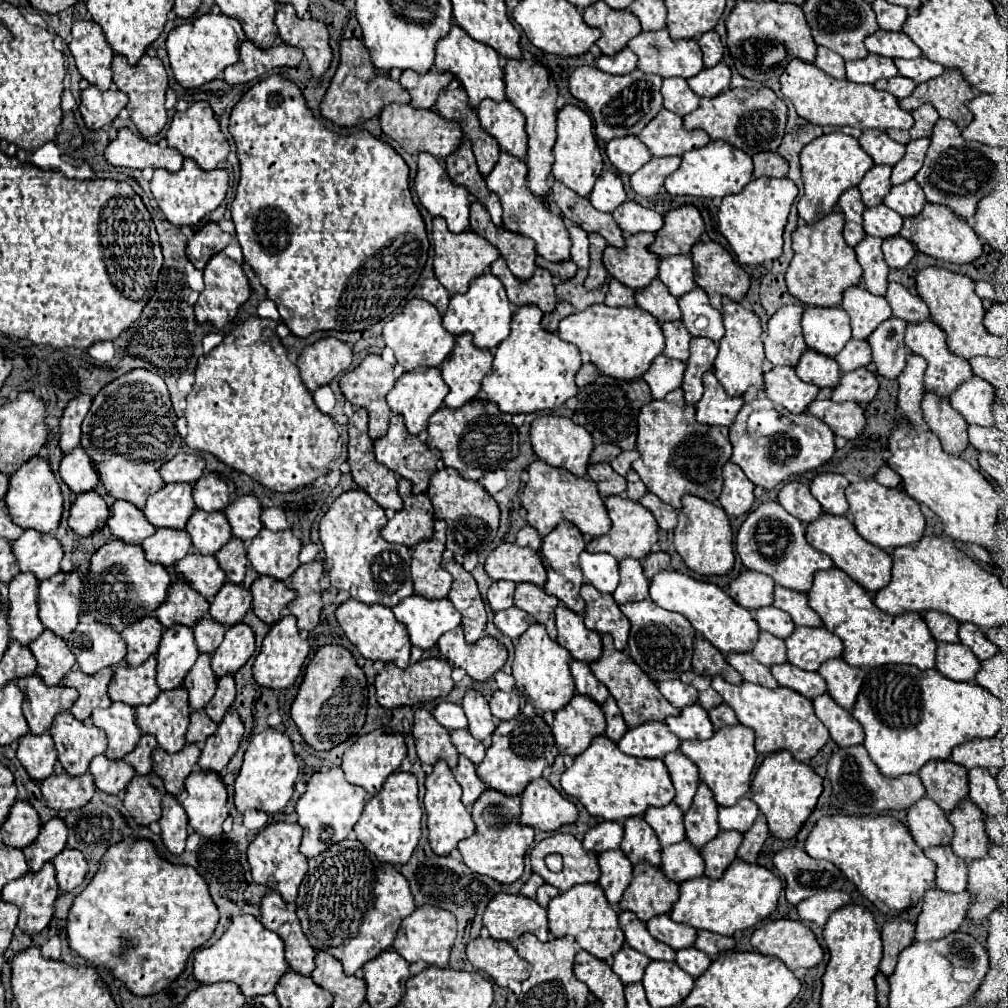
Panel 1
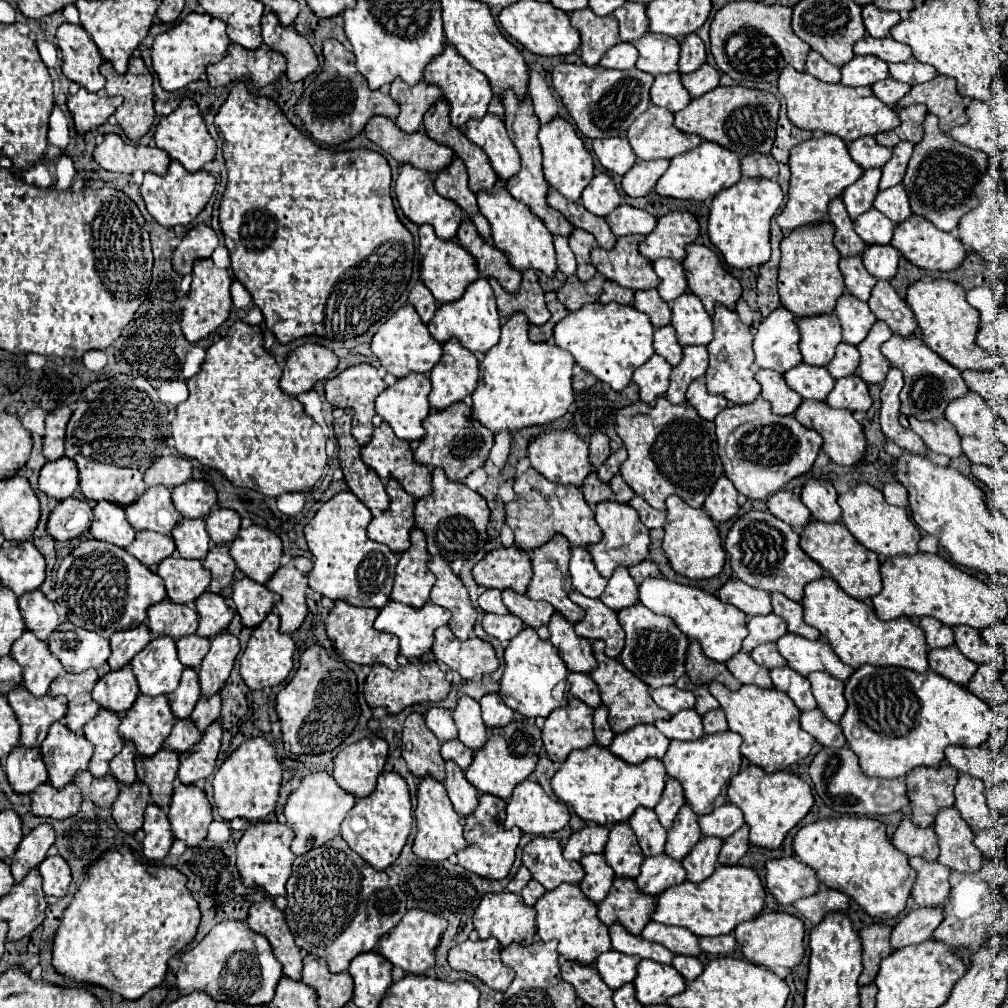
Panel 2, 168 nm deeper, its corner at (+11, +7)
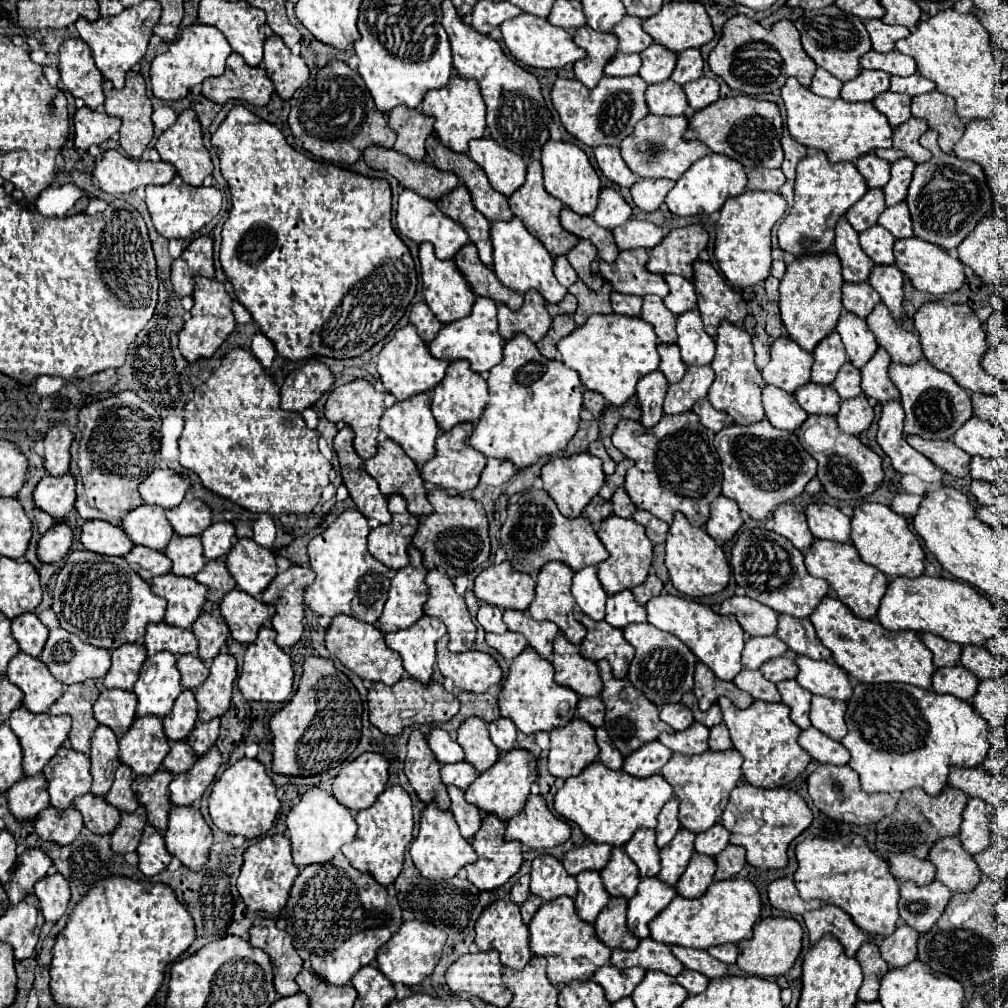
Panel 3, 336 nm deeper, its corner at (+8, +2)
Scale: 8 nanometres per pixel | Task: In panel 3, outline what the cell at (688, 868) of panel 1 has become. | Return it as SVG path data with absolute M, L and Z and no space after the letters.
M646 877L638 885L638 893L632 901L628 901L628 929L638 939L646 939L650 935L648 923L676 897L676 889L660 883L658 877Z

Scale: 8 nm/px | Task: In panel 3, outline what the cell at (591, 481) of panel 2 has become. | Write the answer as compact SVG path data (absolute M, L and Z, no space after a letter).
M594 497L592 503L586 507L586 517L592 525L598 525L600 521L604 521L610 515L612 515L612 503L604 501L600 497Z

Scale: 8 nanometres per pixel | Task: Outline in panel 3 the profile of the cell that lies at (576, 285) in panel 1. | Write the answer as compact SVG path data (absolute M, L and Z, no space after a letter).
M576 281L572 285L572 289L568 289L568 291L578 299L578 309L574 313L574 321L578 327L584 325L586 319L594 313L612 313L612 307L610 307L612 285L606 285L606 289L594 293L582 281Z

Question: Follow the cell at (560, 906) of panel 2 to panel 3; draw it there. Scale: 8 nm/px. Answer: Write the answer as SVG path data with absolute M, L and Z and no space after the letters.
M558 897L544 903L528 923L528 931L530 951L532 955L548 959L548 979L556 987L568 985L570 981L588 981L594 977L596 969L610 963L610 949L596 939L594 927L576 915L570 897Z

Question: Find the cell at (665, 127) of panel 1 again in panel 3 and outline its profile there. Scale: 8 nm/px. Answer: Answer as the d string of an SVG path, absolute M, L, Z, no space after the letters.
M648 113L642 121L636 123L634 131L620 143L620 153L630 171L642 179L672 179L678 181L682 173L708 155L708 147L700 141L684 141L682 135L688 127L688 117L658 117Z

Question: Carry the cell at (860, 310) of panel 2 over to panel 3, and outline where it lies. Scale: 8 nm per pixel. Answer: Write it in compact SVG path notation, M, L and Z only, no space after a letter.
M844 313L836 325L836 331L840 333L842 343L846 345L846 353L850 357L850 363L856 369L862 369L878 349L874 335L868 329L866 321L852 315L852 313Z

